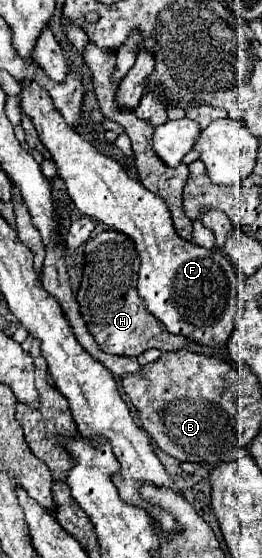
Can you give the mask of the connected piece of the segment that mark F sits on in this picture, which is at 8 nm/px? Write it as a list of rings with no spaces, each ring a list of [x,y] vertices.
[[[36,83],[22,85],[20,107],[32,119],[40,141],[50,151],[76,209],[82,215],[98,219],[110,229],[122,231],[134,239],[142,261],[138,293],[144,299],[146,309],[154,313],[170,333],[184,335],[210,347],[224,345],[234,329],[234,317],[238,313],[236,307],[240,307],[240,275],[230,259],[216,249],[198,247],[180,239],[162,199],[144,189],[140,181],[128,177],[114,159],[98,153],[86,139],[68,127],[44,87]]]

